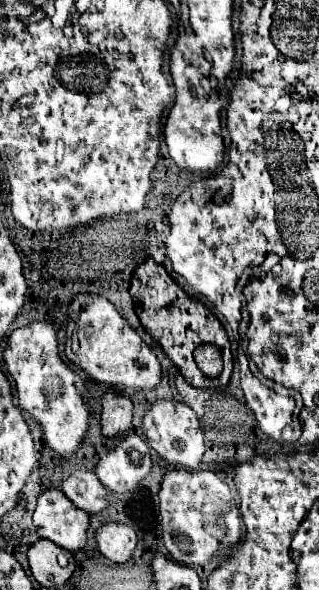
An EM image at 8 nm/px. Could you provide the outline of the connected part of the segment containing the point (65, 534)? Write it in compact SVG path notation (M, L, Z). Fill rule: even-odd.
M60 488L46 490L38 498L32 520L40 538L52 540L68 552L80 552L86 546L90 516L84 510L72 506Z

